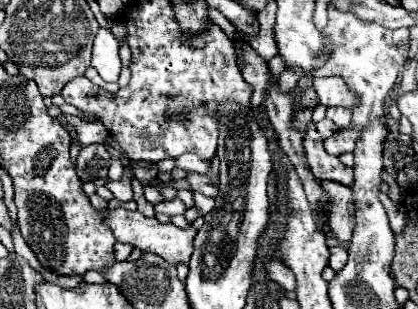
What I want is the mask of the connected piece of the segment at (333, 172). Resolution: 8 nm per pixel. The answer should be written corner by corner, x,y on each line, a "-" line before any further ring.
309,124
303,144
305,144
309,166
311,166
311,170
317,178
333,180
333,182
339,182
339,184
345,184
345,186
353,186
353,170
349,166
341,164
339,158
325,152
323,138
315,130
315,124

